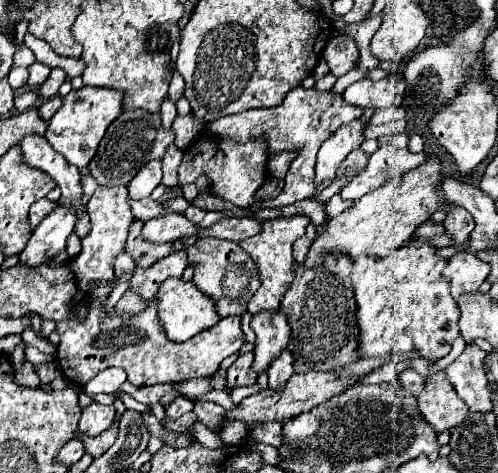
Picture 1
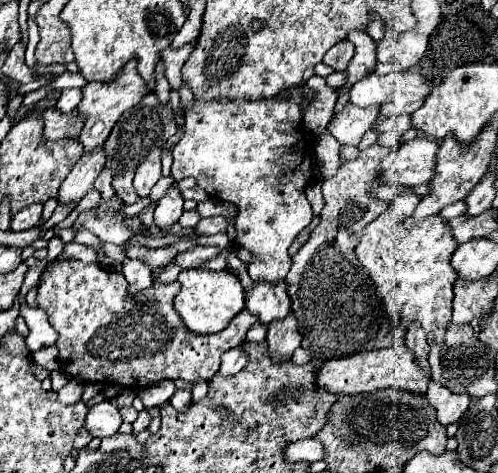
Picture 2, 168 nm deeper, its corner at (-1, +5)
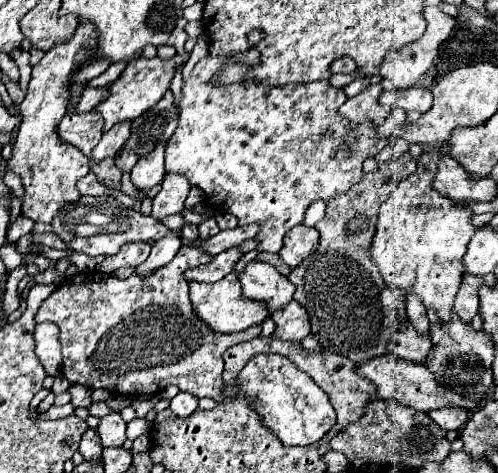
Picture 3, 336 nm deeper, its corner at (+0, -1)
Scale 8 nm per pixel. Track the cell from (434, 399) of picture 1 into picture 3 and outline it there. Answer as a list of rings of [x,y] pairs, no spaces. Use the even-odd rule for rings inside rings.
[[[439,408],[439,410],[431,410],[429,416],[439,428],[449,432],[449,430],[461,430],[465,426],[465,422],[469,420],[469,410],[465,410],[465,408]]]

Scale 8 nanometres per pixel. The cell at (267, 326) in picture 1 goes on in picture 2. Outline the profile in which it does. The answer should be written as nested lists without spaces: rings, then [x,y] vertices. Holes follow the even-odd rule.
[[[256,282],[252,292],[246,296],[246,310],[258,316],[258,322],[264,326],[270,326],[274,320],[284,320],[290,314],[286,282],[278,282],[278,286]]]

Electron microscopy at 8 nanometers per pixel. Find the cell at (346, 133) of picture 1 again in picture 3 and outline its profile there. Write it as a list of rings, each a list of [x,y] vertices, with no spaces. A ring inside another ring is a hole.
[[[369,84],[367,90],[363,90],[361,94],[353,96],[353,98],[347,98],[347,102],[339,108],[341,116],[351,120],[351,124],[371,120],[371,122],[381,126],[387,118],[387,112],[389,112],[389,108],[385,108],[377,102],[381,90],[383,90],[381,84]]]

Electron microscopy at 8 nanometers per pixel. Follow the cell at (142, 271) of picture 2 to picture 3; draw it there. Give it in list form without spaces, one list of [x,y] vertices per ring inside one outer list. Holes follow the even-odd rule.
[[[171,230],[167,236],[163,236],[161,240],[157,240],[153,244],[153,250],[149,254],[149,258],[137,266],[137,274],[145,274],[145,272],[153,272],[161,266],[165,266],[167,262],[173,260],[173,256],[177,254],[177,250],[181,248],[181,230]]]

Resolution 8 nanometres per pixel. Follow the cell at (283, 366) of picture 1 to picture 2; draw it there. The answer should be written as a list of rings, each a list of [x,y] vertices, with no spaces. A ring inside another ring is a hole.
[[[290,314],[282,322],[270,326],[266,342],[272,362],[286,362],[298,348],[298,328],[294,326],[294,316]]]

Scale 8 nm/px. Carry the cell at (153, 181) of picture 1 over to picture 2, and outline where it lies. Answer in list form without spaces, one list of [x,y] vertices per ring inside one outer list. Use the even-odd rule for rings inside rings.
[[[152,150],[146,160],[138,166],[136,176],[134,176],[134,188],[136,192],[144,198],[150,194],[152,186],[158,182],[162,176],[162,166],[160,166],[160,150]]]

